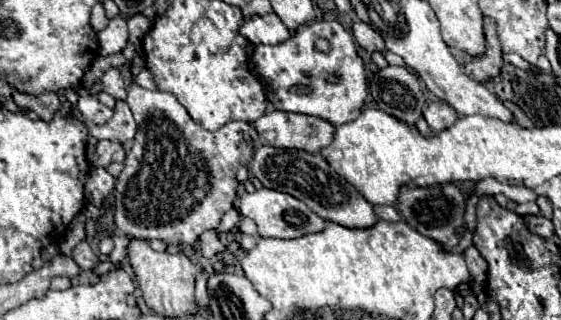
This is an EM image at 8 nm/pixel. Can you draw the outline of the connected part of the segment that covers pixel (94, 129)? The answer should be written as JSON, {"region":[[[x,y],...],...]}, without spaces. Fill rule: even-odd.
{"region":[[[116,101],[116,109],[113,112],[112,119],[106,125],[94,125],[94,123],[86,121],[84,117],[80,117],[80,119],[86,123],[90,135],[94,135],[96,139],[108,139],[108,141],[118,141],[118,143],[132,141],[138,125],[132,117],[130,107],[124,101]]]}

